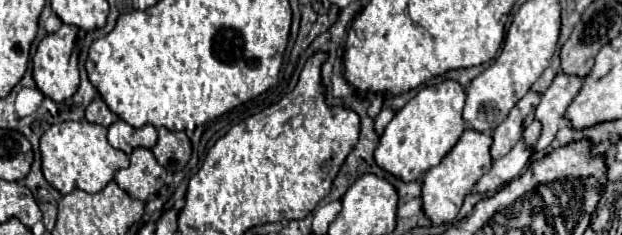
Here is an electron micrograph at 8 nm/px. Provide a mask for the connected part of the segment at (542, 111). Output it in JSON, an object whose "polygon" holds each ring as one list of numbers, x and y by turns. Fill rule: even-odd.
{"polygon":[[557,74,553,84,547,88,547,92,541,96,541,102,537,106,535,118,541,122,541,136,535,144,537,150,545,150,557,136,559,126,565,124,563,114,571,100,577,96,581,88,581,78,567,76,567,74]]}

